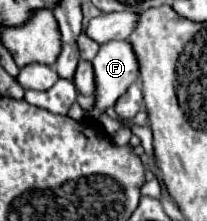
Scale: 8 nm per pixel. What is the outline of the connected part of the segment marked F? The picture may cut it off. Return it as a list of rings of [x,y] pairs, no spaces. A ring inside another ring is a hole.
[[[126,40],[108,42],[100,46],[100,52],[92,60],[94,66],[94,106],[90,116],[100,118],[108,108],[114,108],[116,100],[126,92],[126,88],[138,78],[138,60],[132,46]]]

